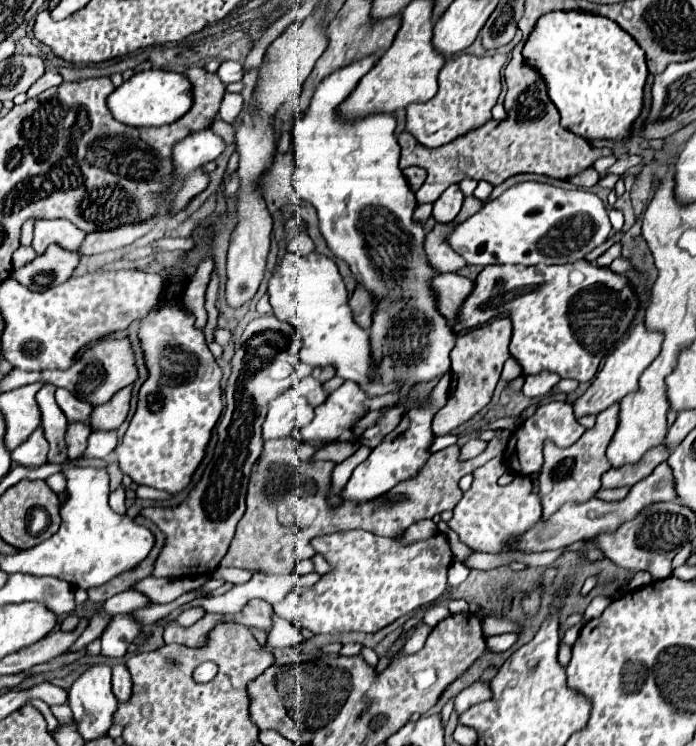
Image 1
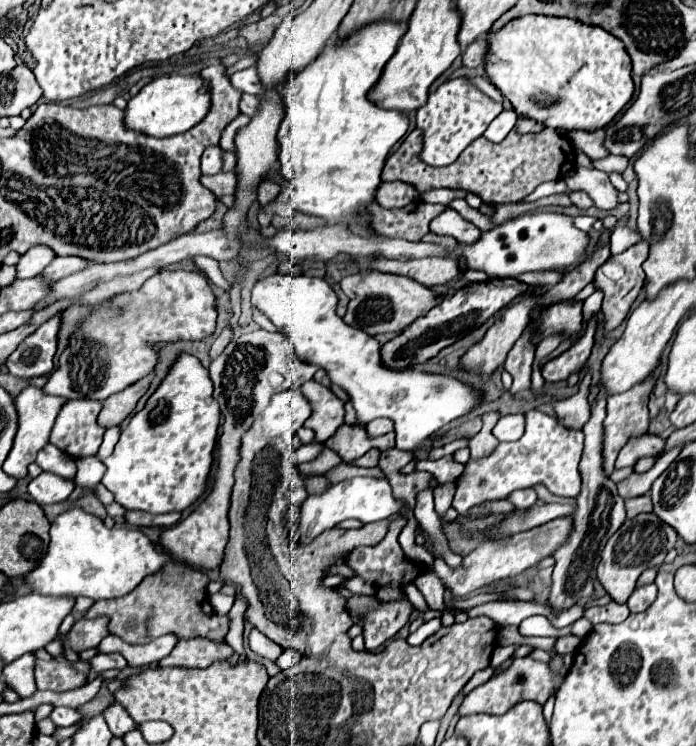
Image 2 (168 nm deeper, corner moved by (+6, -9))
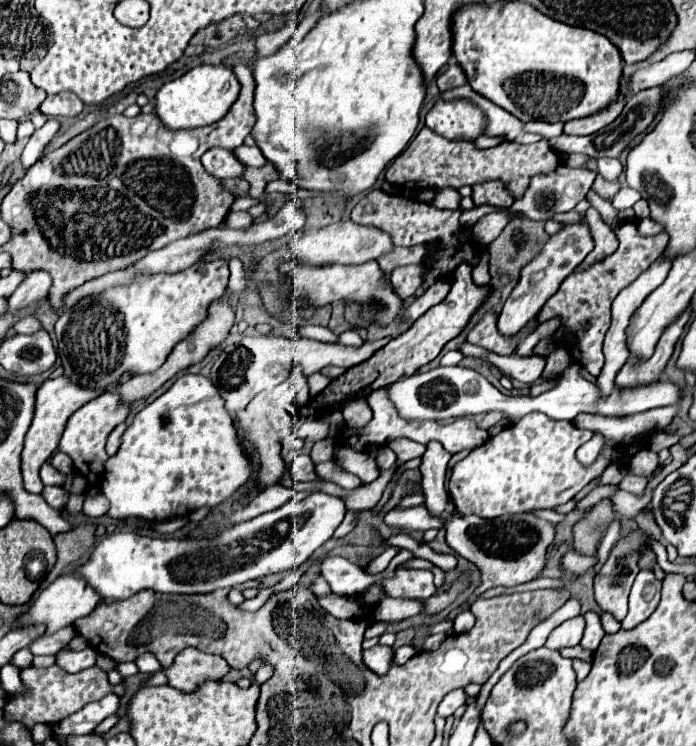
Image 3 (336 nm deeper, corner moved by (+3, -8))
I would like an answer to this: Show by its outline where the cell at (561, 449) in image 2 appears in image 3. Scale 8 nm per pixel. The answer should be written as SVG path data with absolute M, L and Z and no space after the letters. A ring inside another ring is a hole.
M528 413L520 421L506 425L478 449L472 449L464 461L458 461L452 467L448 493L460 515L478 515L484 519L494 519L504 513L556 509L600 477L616 453L620 453L620 461L626 463L650 445L650 435L634 439L630 445L606 439L600 457L590 467L584 467L576 459L576 449L590 441L592 435L592 431L578 429L574 423L552 421L544 413Z

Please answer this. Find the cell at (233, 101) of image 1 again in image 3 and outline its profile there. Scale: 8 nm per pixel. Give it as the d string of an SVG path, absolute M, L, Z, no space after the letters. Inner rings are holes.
M240 145L238 149L234 149L236 157L248 165L248 167L260 167L260 165L266 165L268 159L262 155L262 151L258 147L246 147L246 145Z

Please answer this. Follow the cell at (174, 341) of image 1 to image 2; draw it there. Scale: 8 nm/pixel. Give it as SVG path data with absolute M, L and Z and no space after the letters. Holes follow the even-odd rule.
M181 352L159 388L149 396L145 408L121 432L113 454L103 462L107 472L101 484L115 494L115 502L123 508L151 514L181 512L205 488L217 428L219 404L213 398L209 370L201 366L199 358Z

